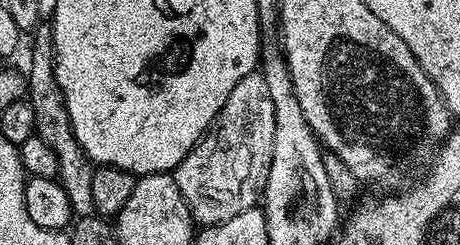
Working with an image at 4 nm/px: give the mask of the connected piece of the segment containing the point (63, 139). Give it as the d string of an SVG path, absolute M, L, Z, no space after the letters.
M43 22L34 29L35 45L31 48L31 65L25 68L27 78L26 100L33 106L35 115L35 135L57 154L57 177L59 184L69 194L69 206L76 217L90 216L95 212L93 206L93 174L95 168L90 158L81 150L77 142L77 134L73 134L73 126L69 118L69 110L65 106L65 98L55 73L55 43L50 23Z

